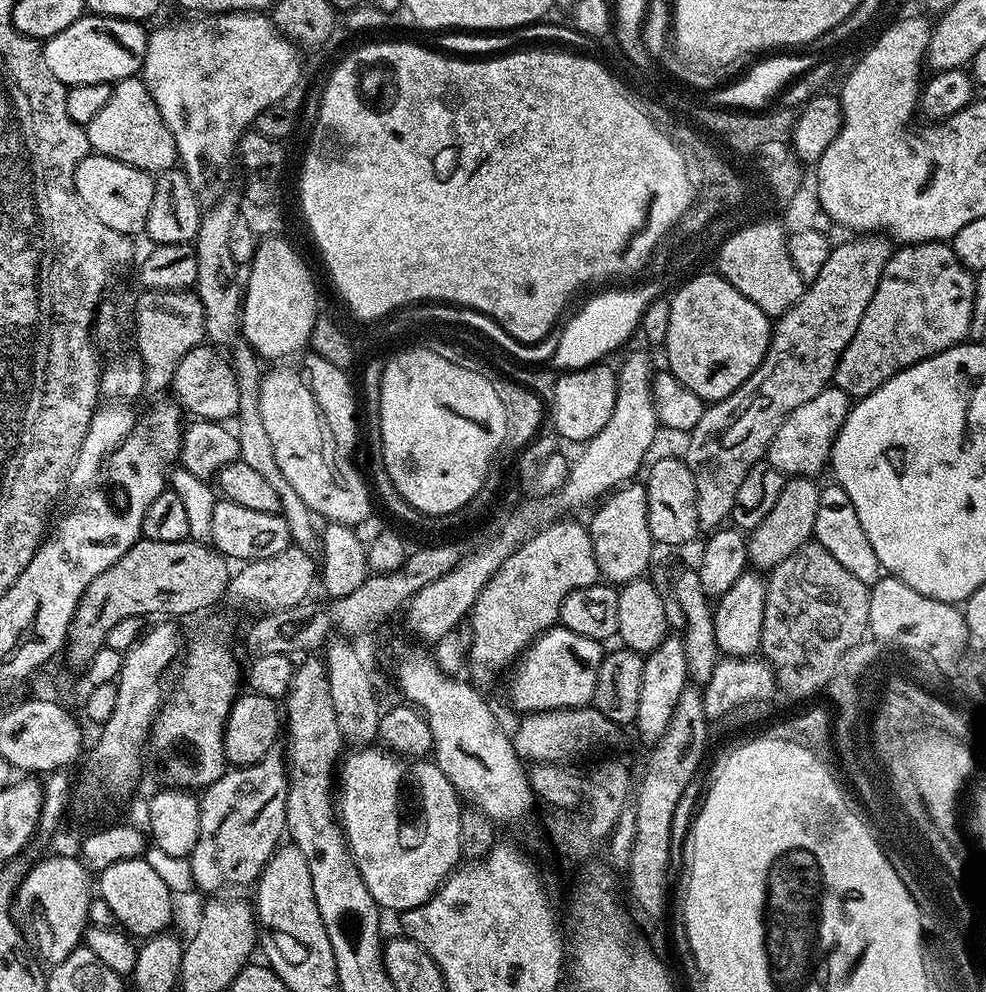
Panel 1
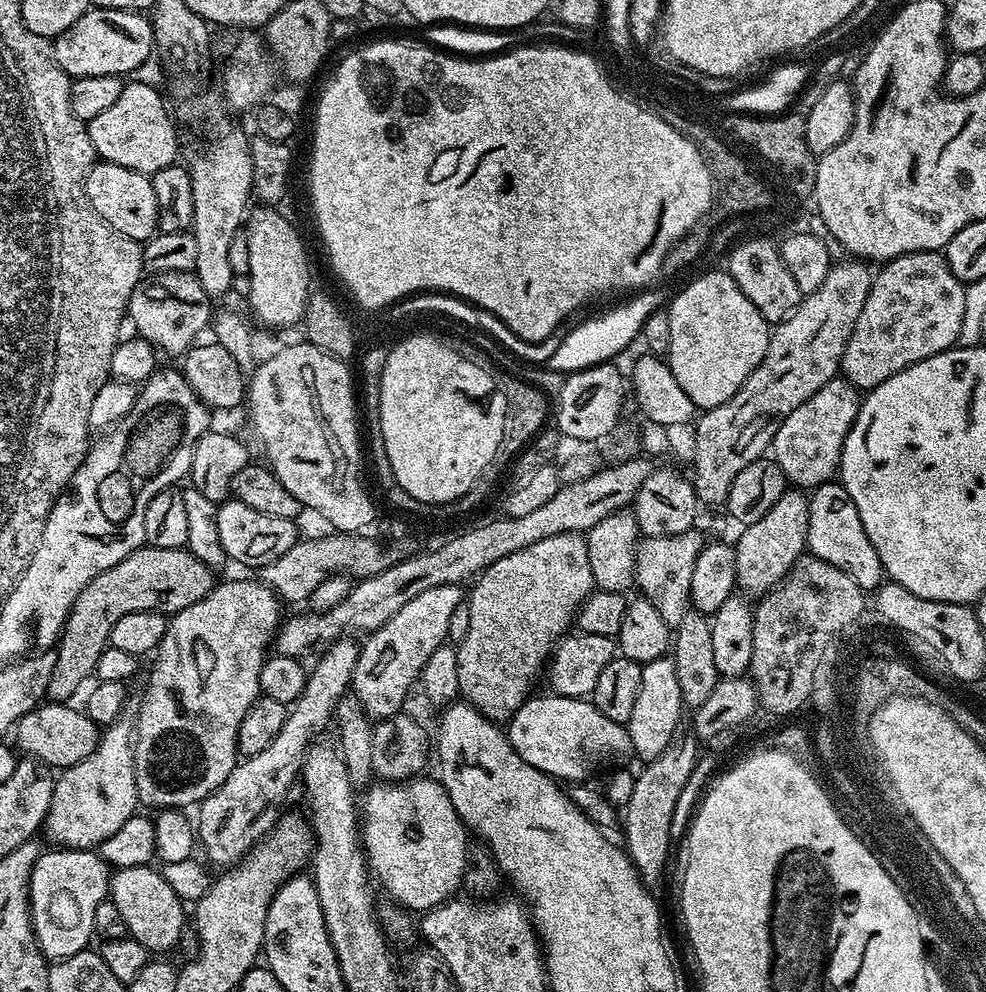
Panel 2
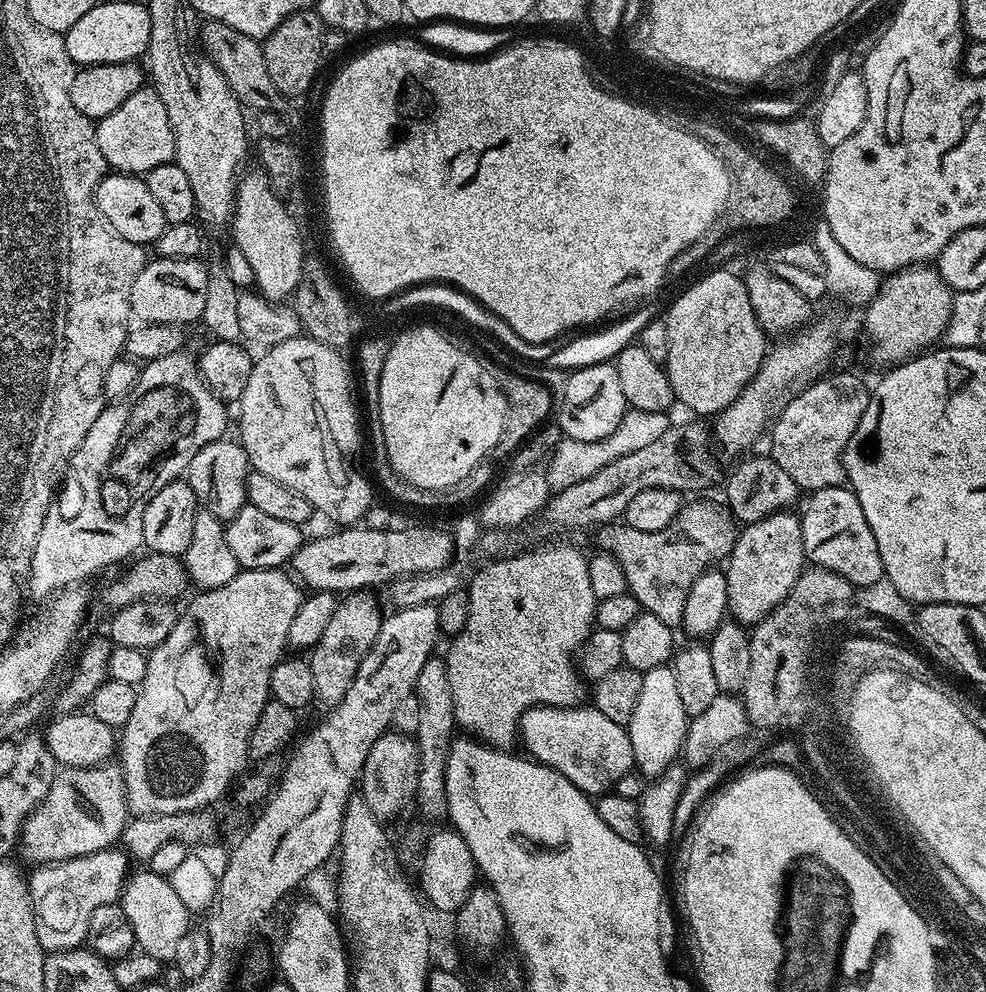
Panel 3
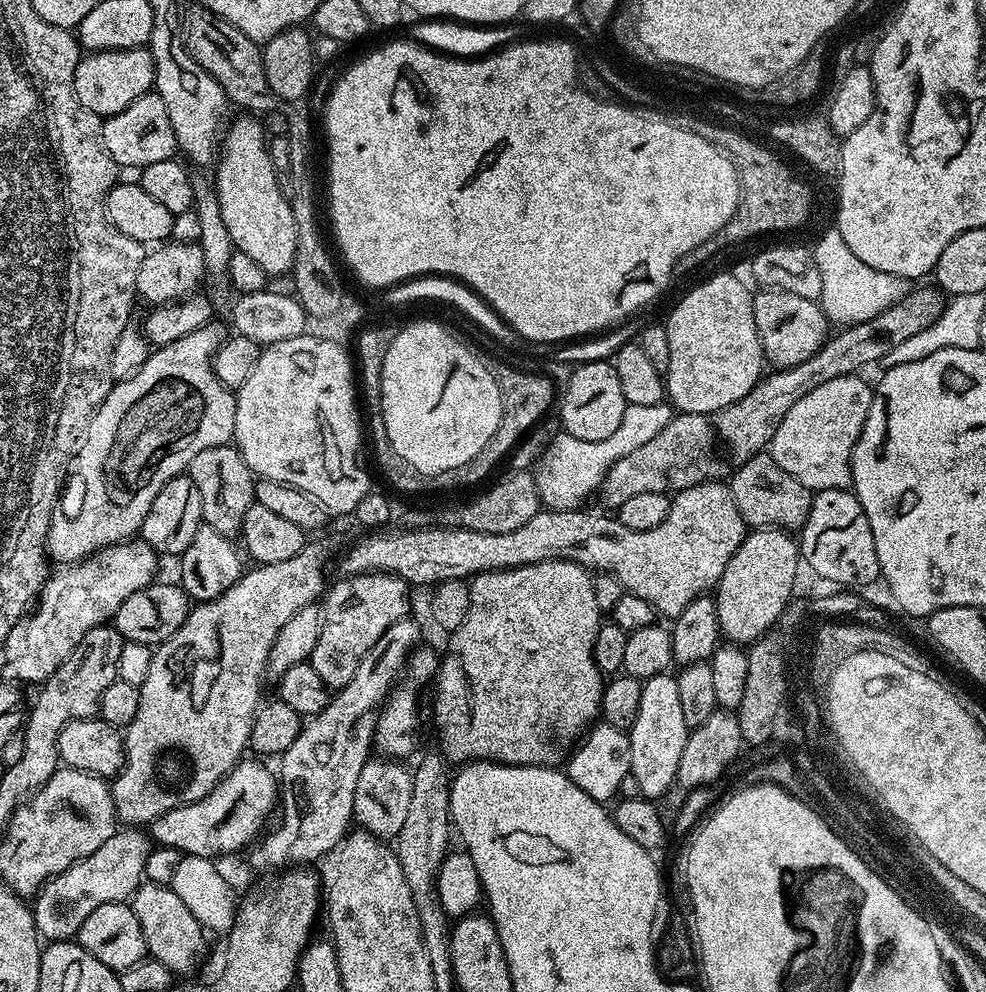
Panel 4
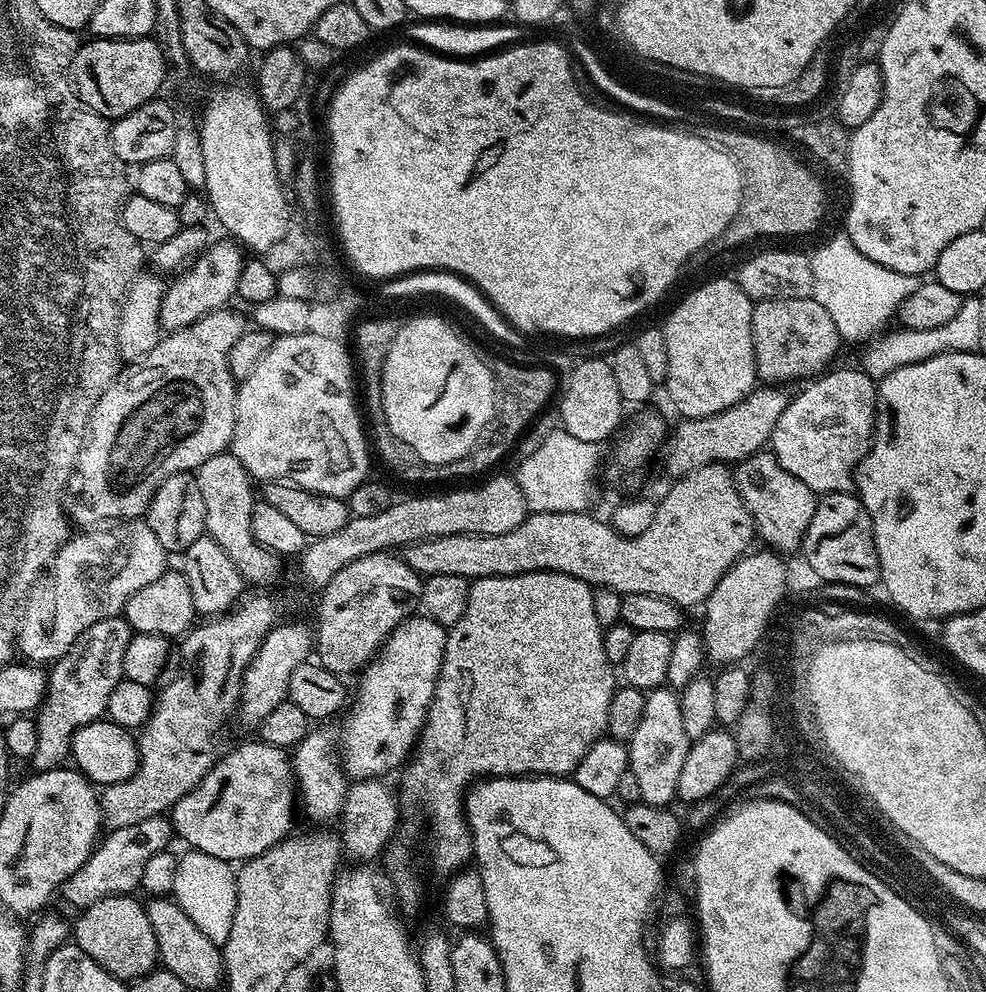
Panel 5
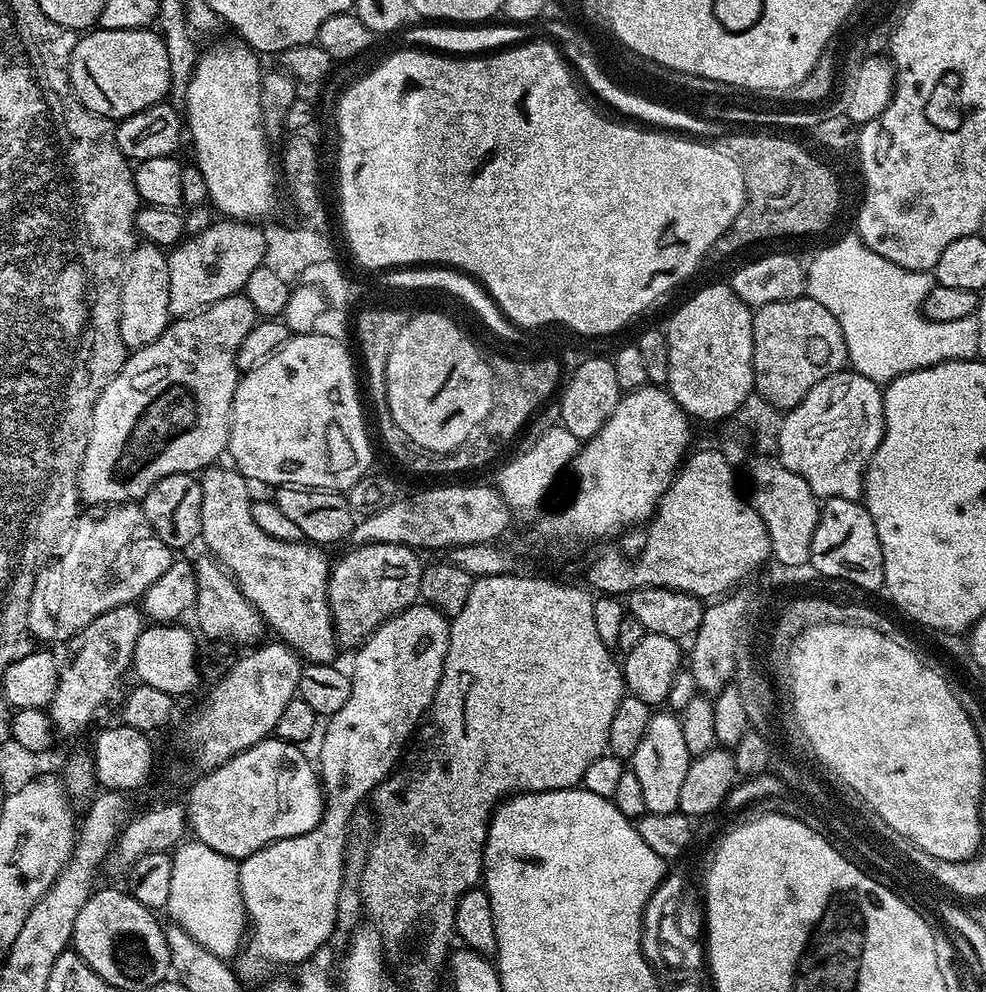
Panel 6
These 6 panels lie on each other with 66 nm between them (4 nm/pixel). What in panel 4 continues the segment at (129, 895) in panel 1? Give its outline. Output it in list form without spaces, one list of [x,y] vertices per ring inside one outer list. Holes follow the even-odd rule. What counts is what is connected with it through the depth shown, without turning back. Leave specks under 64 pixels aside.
[[[144,882],[130,897],[130,903],[138,918],[138,926],[142,926],[142,938],[146,938],[147,955],[173,974],[190,971],[196,964],[192,956],[198,955],[204,948],[206,932],[200,927],[198,918],[190,914],[186,902],[182,902],[169,885]]]

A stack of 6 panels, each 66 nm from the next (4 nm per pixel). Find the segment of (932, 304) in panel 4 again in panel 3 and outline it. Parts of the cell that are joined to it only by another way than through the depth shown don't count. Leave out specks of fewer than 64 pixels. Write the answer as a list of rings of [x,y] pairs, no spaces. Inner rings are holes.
[[[684,424],[681,428],[670,426],[666,430],[666,434],[662,434],[662,438],[658,438],[658,442],[654,442],[653,445],[645,446],[642,450],[634,450],[634,454],[626,454],[622,458],[610,462],[610,466],[602,466],[602,470],[598,470],[598,474],[590,474],[590,478],[586,478],[582,482],[574,482],[574,486],[568,486],[566,490],[552,492],[548,497],[547,504],[538,513],[538,520],[541,520],[548,528],[589,528],[592,530],[601,524],[619,521],[624,515],[626,506],[630,506],[630,498],[634,498],[634,494],[638,494],[642,490],[666,488],[681,494],[703,493],[700,491],[710,487],[720,476],[720,468],[716,465],[715,458],[712,457],[712,448],[714,449],[714,444],[710,439],[709,429],[707,432],[702,425]]]

